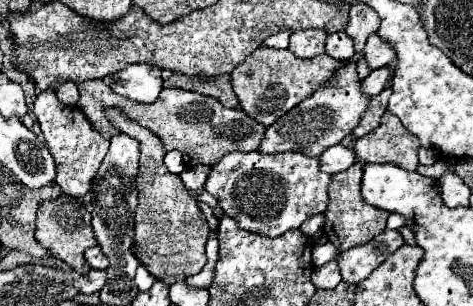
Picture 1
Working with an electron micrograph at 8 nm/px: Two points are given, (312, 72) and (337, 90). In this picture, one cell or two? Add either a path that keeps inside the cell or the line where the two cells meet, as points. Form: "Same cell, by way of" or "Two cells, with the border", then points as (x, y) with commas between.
Two cells, with the border (304, 100), (311, 97), (311, 94), (314, 94), (314, 91), (320, 87), (328, 86), (331, 83), (332, 77), (343, 66), (349, 65)

